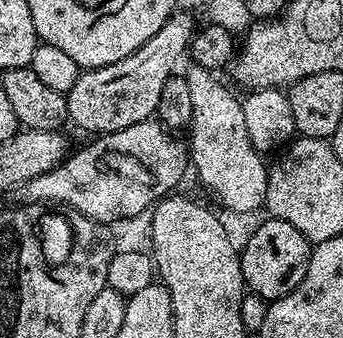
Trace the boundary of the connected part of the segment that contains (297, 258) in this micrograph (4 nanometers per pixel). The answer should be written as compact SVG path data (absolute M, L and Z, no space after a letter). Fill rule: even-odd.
M274 219L266 220L252 231L247 246L242 246L239 262L244 286L270 303L279 297L289 295L289 291L293 291L293 287L297 287L297 283L305 279L313 245L305 239L305 235L301 235L301 231L297 231L297 227L292 227L290 223Z

